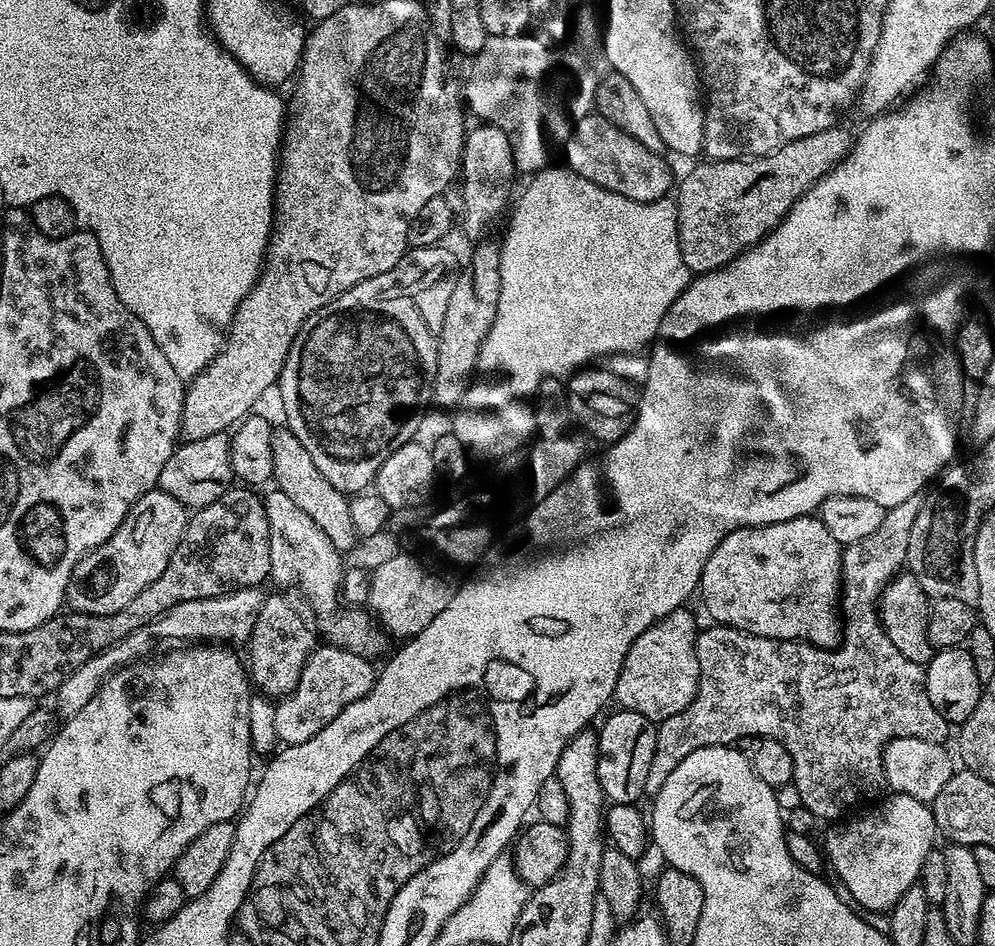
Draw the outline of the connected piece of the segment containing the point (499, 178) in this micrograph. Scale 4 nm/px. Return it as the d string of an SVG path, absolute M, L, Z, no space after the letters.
M480 122L475 126L477 128L469 127L465 131L458 173L460 200L464 203L464 232L472 242L479 241L487 233L484 231L499 218L500 211L509 207L510 197L513 195L512 179L518 176L508 135L493 124Z

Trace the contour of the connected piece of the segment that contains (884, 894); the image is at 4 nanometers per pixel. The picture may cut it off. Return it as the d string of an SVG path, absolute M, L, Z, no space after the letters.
M899 794L889 797L872 806L877 808L829 827L832 829L824 844L822 840L830 868L836 871L853 902L868 912L887 913L893 908L898 898L919 881L926 854L933 852L935 844L932 843L938 840L934 814L925 801Z

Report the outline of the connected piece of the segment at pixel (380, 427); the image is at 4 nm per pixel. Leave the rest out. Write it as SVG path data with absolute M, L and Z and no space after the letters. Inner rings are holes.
M448 246L434 248L409 248L404 257L386 274L374 274L374 278L366 278L350 290L346 290L338 298L334 298L326 306L322 306L314 314L304 319L304 325L298 330L290 350L286 354L286 362L280 371L278 389L280 388L280 404L284 407L286 427L306 446L306 454L314 458L314 466L322 470L322 478L330 482L338 491L345 494L359 494L375 481L378 470L398 446L409 443L412 436L420 428L424 420L424 411L430 408L432 398L432 375L436 372L438 362L438 338L442 330L442 318L446 318L446 302L450 302L450 294L454 291L454 282L458 275L456 256Z

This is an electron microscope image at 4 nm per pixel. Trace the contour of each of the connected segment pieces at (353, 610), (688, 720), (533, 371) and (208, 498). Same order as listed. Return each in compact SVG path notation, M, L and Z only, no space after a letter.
M272 486L268 490L268 493L263 493L262 499L264 516L268 520L271 583L276 583L280 590L297 588L308 599L316 615L315 631L321 637L324 635L331 647L345 648L369 658L383 657L389 651L390 640L376 623L371 611L342 603L340 582L344 578L345 565L340 564L341 551L334 547L330 538L326 538L326 534L322 534L322 530L318 530L318 526L303 510L298 510L298 505L288 495L282 494L280 488Z
M918 495L914 498L906 498L906 502L898 502L898 506L885 511L882 523L878 525L878 530L874 530L874 534L870 534L870 538L862 538L862 542L849 544L841 551L840 599L838 601L838 608L842 613L842 639L837 647L815 648L813 644L802 640L775 640L774 638L766 638L765 636L755 636L749 632L743 632L737 628L727 628L726 625L718 623L713 623L711 625L712 628L701 627L697 631L696 657L698 658L700 681L698 682L696 697L690 702L690 706L686 706L686 710L682 710L670 718L659 721L656 729L654 759L650 761L650 771L646 774L645 797L656 797L662 790L662 782L666 782L670 770L674 770L674 766L678 766L678 762L682 762L682 758L694 754L694 750L717 746L732 746L747 736L769 736L778 742L782 742L782 746L786 746L786 750L790 750L790 758L794 762L792 784L794 785L794 789L796 788L797 794L800 795L801 802L813 812L809 813L817 821L832 820L828 822L836 822L845 815L845 813L843 814L844 808L852 808L855 804L862 803L863 800L873 799L872 801L875 801L881 795L879 792L882 790L885 791L884 747L891 740L894 738L926 738L926 742L934 742L935 744L944 744L947 741L946 738L948 731L950 731L950 725L948 721L942 718L942 714L938 714L938 710L934 710L934 706L930 702L930 694L924 685L925 669L921 665L910 662L910 658L903 656L894 646L894 642L890 642L890 638L886 638L886 630L880 624L880 613L878 611L882 590L894 577L900 575L902 569L908 563L910 530L914 530L914 518L918 518L918 510L922 510L923 501L924 496Z
M567 166L542 168L529 180L532 181L525 186L524 193L520 197L518 197L519 195L515 197L514 207L511 209L511 212L513 211L512 217L508 220L508 233L505 234L504 240L502 239L500 244L502 290L498 294L498 310L494 314L494 322L490 326L478 354L478 362L476 363L478 379L469 383L463 400L455 409L456 421L450 424L451 431L456 433L456 437L473 457L503 458L508 453L524 447L533 439L536 432L536 418L533 405L529 401L535 397L541 382L547 376L567 378L585 366L597 364L609 368L611 372L622 378L633 382L642 382L648 373L648 359L652 353L652 343L656 341L658 326L662 322L666 310L670 310L670 306L678 298L678 294L682 294L682 290L690 279L686 262L682 262L682 250L678 250L678 214L676 213L675 199L665 198L654 202L634 202L634 198L614 194L610 190L590 182L590 178L582 178L582 174L578 174L573 168Z
M223 432L197 440L184 440L173 450L170 458L166 458L166 466L162 466L159 491L178 498L178 502L182 502L189 510L210 506L210 502L217 500L234 484L229 443L229 437Z

